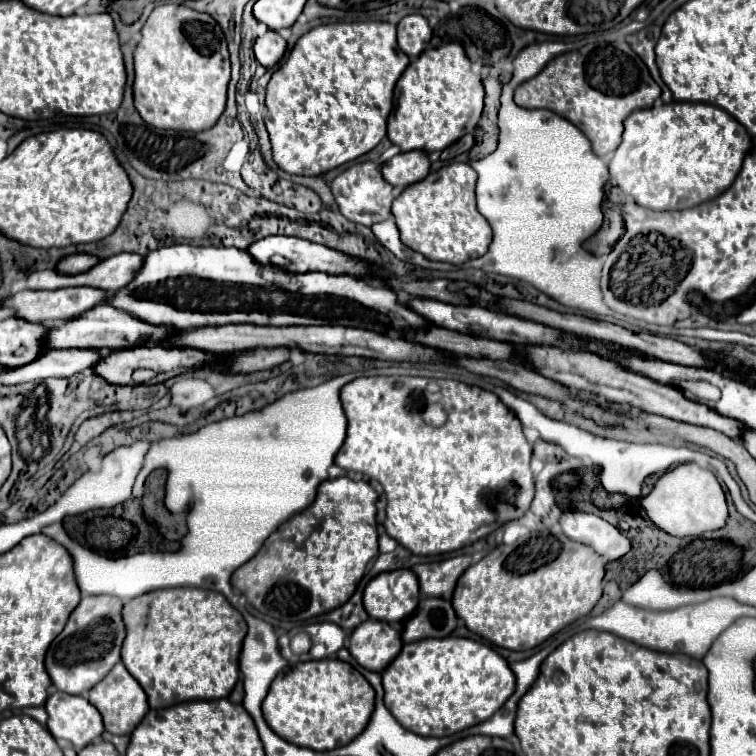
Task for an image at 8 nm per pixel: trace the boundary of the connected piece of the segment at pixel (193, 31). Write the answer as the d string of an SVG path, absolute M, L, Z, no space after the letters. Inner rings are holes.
M160 4L148 16L142 38L134 50L134 108L142 120L154 128L164 130L192 130L200 132L212 128L224 112L226 88L230 82L230 58L224 34L218 22L202 12L182 4Z

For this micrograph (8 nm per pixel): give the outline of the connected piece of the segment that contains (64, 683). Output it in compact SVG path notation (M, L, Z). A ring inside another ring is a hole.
M86 596L80 600L46 654L46 670L60 692L84 696L112 670L116 662L120 662L120 650L126 636L122 606L124 602L114 596Z

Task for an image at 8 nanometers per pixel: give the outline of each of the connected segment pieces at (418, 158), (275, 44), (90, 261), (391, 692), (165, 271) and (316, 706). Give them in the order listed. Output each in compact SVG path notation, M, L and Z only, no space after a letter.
M420 150L396 154L392 160L388 160L382 166L382 176L392 186L400 186L400 188L406 188L414 182L424 180L428 176L428 172L430 172L430 160Z
M268 30L264 36L258 36L254 42L254 56L266 68L278 64L284 52L286 52L286 40L274 30Z
M72 254L64 260L60 260L58 264L58 272L60 274L80 274L80 272L86 272L90 270L94 264L98 264L98 258L96 256L88 256L88 254Z
M458 636L426 638L404 644L396 660L382 672L384 704L410 732L420 736L452 736L488 720L516 690L508 662L490 646Z
M172 244L172 246L164 246L164 248L148 252L144 256L144 264L142 264L140 272L136 272L136 276L124 288L118 288L116 292L112 292L112 296L106 302L114 304L114 308L120 308L120 310L136 316L138 320L146 320L148 324L166 324L166 326L176 328L176 330L190 330L190 328L200 328L200 326L222 326L222 324L258 324L258 326L310 326L310 324L320 324L320 326L352 326L352 328L364 328L364 330L388 334L388 336L400 336L404 328L428 326L428 322L422 316L414 314L402 302L398 302L398 298L392 290L382 288L378 284L370 284L366 280L356 280L354 276L342 276L342 274L336 276L336 274L324 274L324 272L306 272L306 274L288 272L284 268L254 262L252 256L246 250L216 248L216 246L192 246L192 244Z
M338 658L300 662L284 668L276 676L266 700L262 702L262 712L268 726L284 740L312 750L334 750L336 746L350 744L368 726L374 712L374 688L354 666Z

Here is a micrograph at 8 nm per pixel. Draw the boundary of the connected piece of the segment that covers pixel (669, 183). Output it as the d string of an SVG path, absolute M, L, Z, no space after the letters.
M670 102L636 110L624 122L622 144L610 160L616 184L650 210L684 210L722 194L738 176L752 138L728 112L702 102Z

